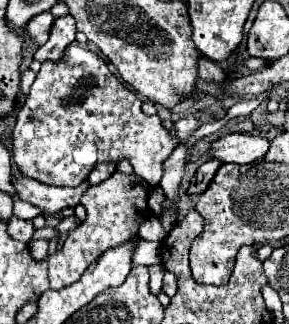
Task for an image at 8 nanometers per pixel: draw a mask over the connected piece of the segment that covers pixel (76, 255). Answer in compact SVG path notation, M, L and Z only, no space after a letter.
M114 172L106 182L98 186L90 186L82 196L80 204L86 208L86 220L80 222L64 240L62 248L48 256L48 278L50 288L60 290L72 282L76 282L84 270L96 262L110 248L118 248L126 244L130 238L138 236L140 224L150 218L148 212L148 184L136 180L134 174Z

